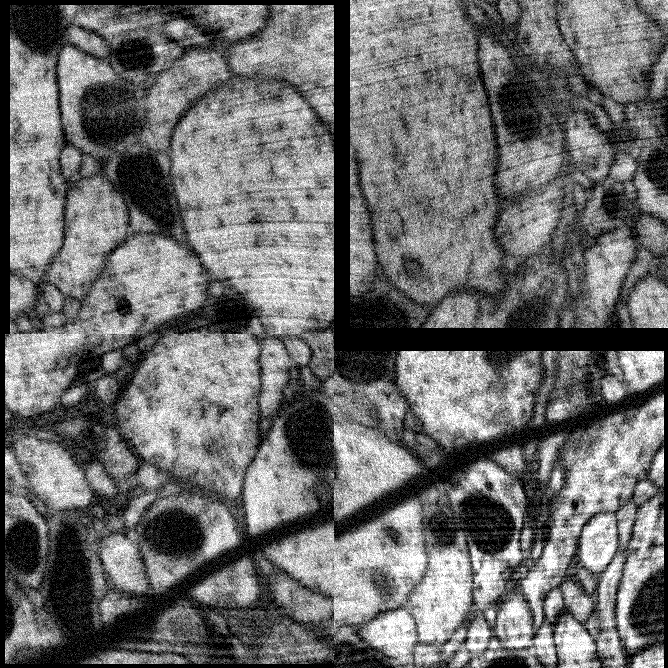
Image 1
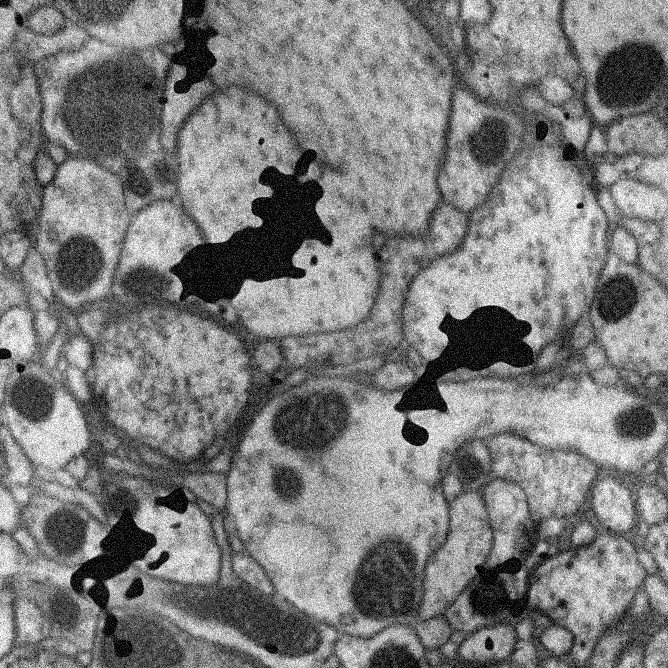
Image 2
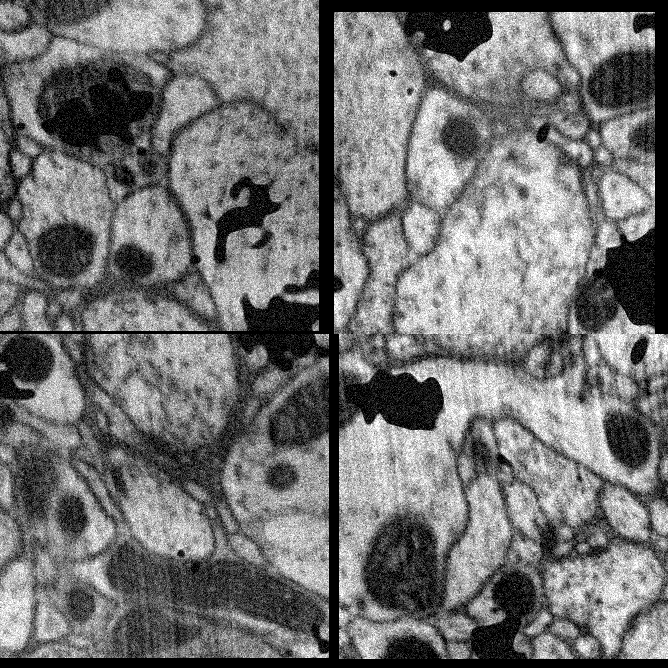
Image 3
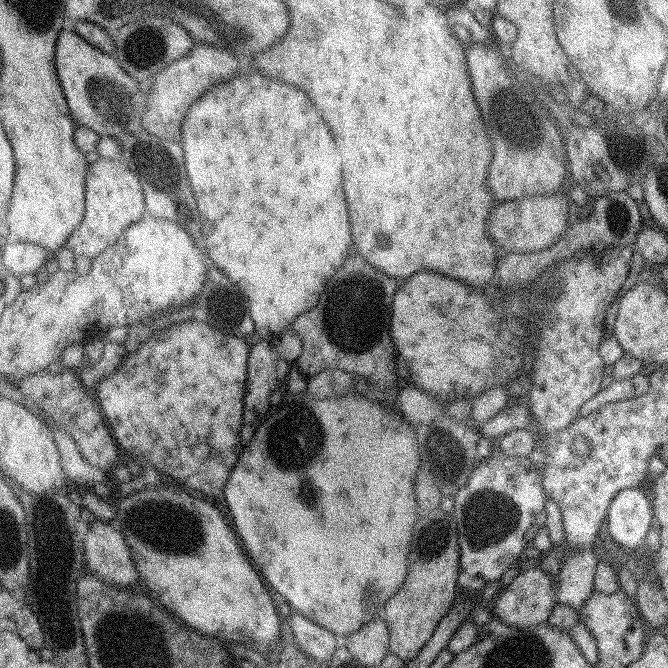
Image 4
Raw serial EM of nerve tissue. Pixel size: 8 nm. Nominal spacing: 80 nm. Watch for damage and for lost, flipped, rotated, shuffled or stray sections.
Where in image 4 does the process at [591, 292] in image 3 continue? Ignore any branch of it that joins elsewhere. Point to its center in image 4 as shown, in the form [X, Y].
[647, 326]

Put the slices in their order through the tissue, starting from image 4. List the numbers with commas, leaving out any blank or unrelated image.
4, 1, 2, 3

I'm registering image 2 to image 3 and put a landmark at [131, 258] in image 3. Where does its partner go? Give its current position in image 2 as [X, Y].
[150, 274]

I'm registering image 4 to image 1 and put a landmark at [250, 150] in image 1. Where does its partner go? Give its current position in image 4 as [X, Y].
[260, 149]

